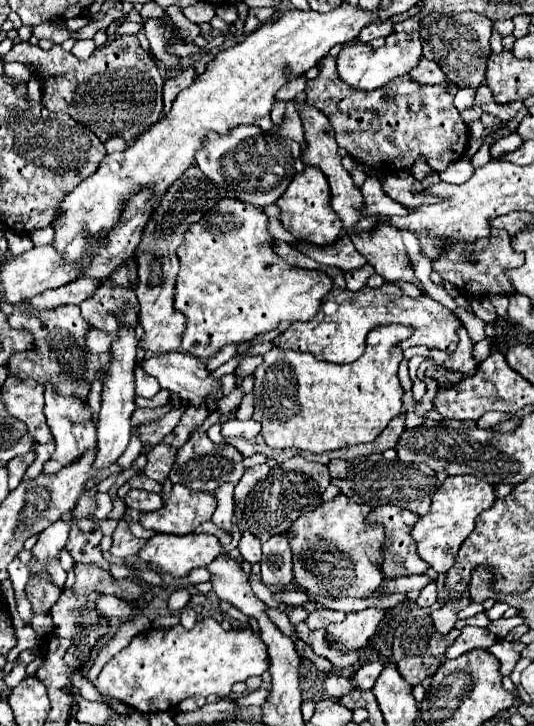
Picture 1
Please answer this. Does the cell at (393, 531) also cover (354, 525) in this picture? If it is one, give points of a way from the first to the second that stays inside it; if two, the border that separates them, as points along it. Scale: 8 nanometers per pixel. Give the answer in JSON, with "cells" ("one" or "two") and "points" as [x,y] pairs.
{"cells":"two","points":[[373,509],[365,519],[365,523],[367,525],[382,525],[384,527],[383,559],[381,559],[379,567],[385,579]]}

